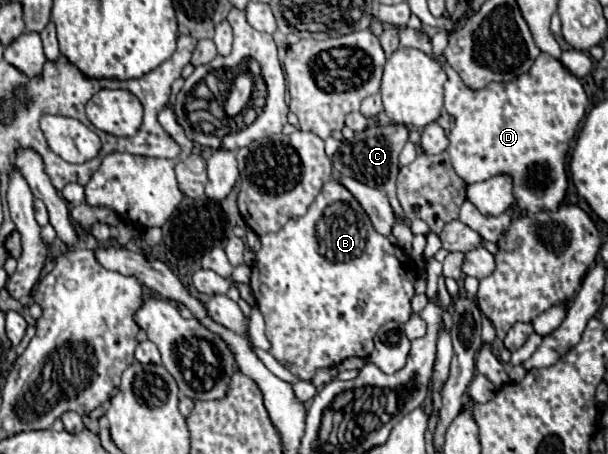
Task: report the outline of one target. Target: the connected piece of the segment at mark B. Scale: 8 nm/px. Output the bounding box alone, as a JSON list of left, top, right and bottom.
[250,180,416,380]

